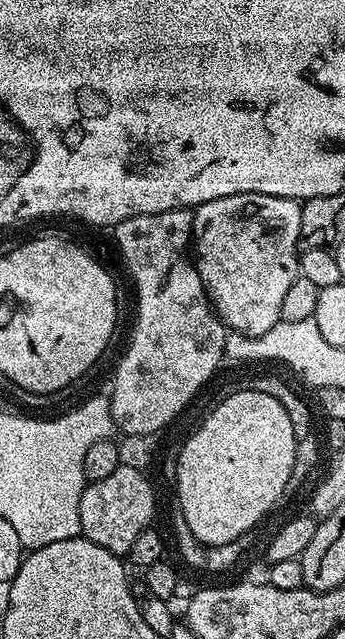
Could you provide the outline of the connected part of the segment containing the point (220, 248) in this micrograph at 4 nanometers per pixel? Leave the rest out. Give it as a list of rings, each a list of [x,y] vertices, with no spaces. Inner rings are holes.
[[[260,193],[225,195],[194,206],[193,264],[212,309],[230,332],[260,337],[281,320],[281,302],[300,276],[302,210],[298,200]]]

